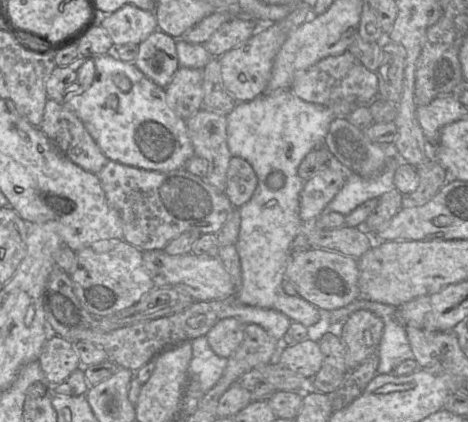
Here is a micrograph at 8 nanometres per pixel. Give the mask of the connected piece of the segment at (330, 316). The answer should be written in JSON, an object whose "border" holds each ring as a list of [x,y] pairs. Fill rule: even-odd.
{"border":[[[290,89],[262,93],[249,102],[236,102],[226,116],[230,154],[245,159],[252,166],[258,184],[250,200],[238,208],[240,229],[234,246],[242,272],[242,285],[236,291],[236,299],[240,304],[223,307],[217,318],[236,318],[244,324],[258,324],[270,336],[282,341],[291,322],[301,323],[307,328],[316,324],[321,326],[321,334],[325,334],[329,330],[338,332],[338,327],[354,311],[369,310],[384,322],[377,349],[377,373],[388,374],[401,362],[414,359],[405,326],[396,318],[396,307],[357,298],[341,308],[322,312],[301,296],[286,294],[282,288],[290,259],[290,243],[303,223],[299,216],[299,199],[305,181],[297,173],[298,166],[310,151],[324,146],[334,118],[335,115],[326,106],[303,101]]]}

